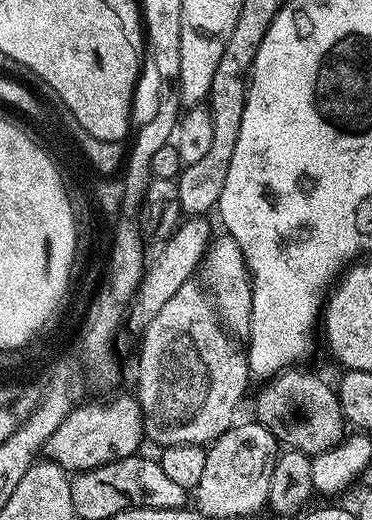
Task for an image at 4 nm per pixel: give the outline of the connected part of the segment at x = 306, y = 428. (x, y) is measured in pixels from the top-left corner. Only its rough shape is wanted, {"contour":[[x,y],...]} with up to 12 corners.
{"contour":[[302,370],[271,379],[257,423],[308,457],[348,436],[337,391]]}

